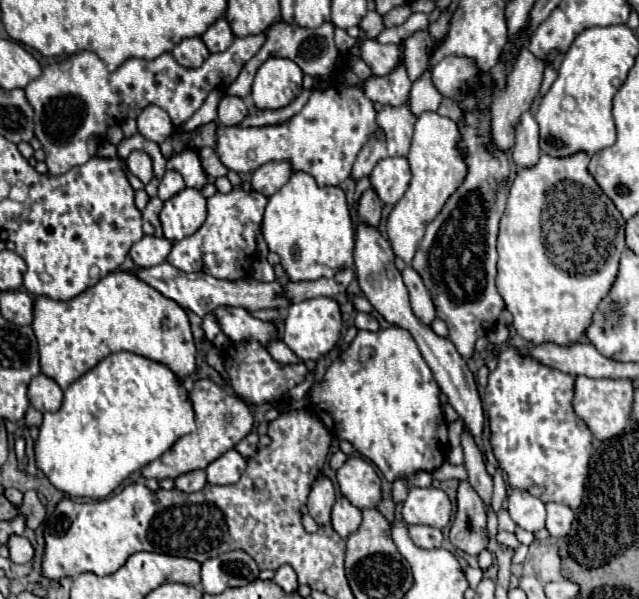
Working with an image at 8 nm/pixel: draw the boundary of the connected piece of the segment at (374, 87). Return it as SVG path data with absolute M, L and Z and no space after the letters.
M400 41L398 47L400 47L400 63L396 65L396 69L392 69L386 77L370 75L364 81L364 95L370 101L380 101L384 105L398 107L408 99L412 81L408 79L406 65L404 65L404 41Z

